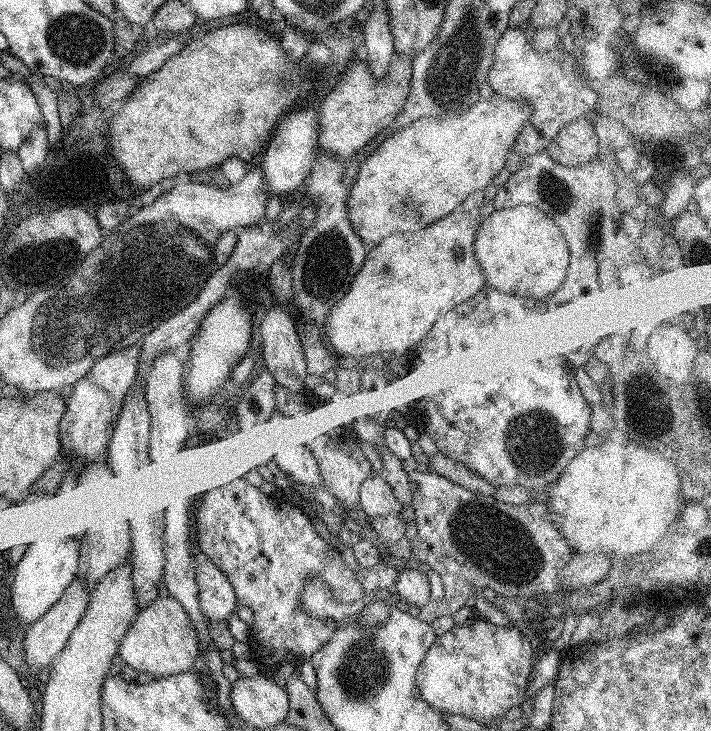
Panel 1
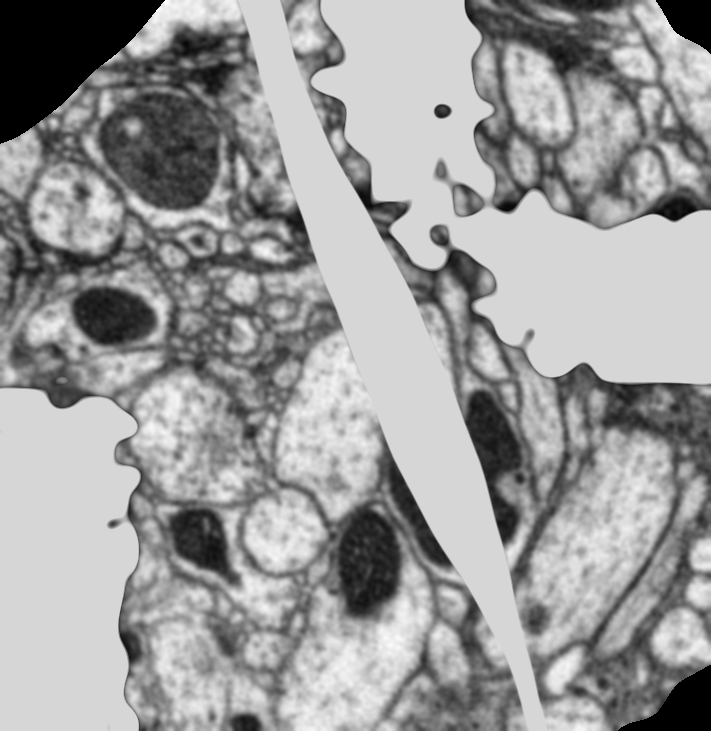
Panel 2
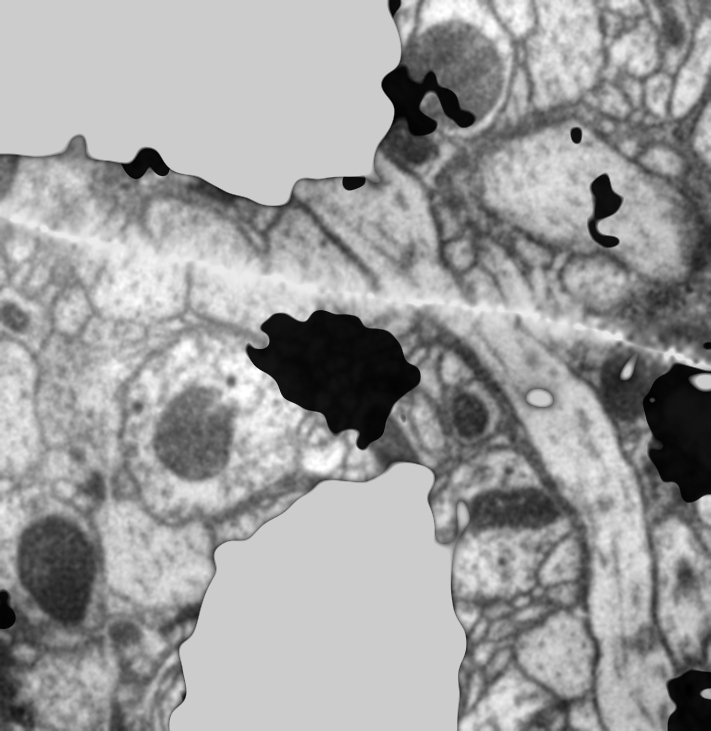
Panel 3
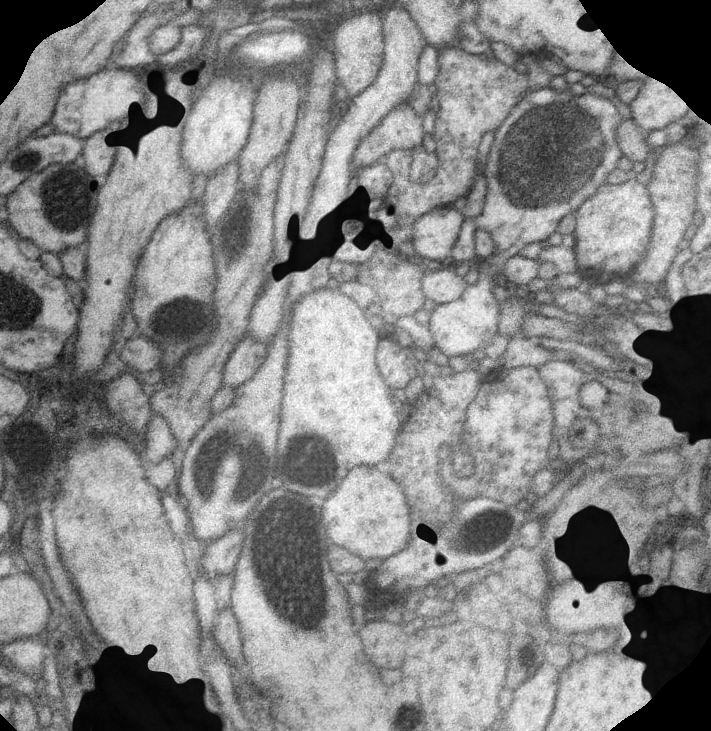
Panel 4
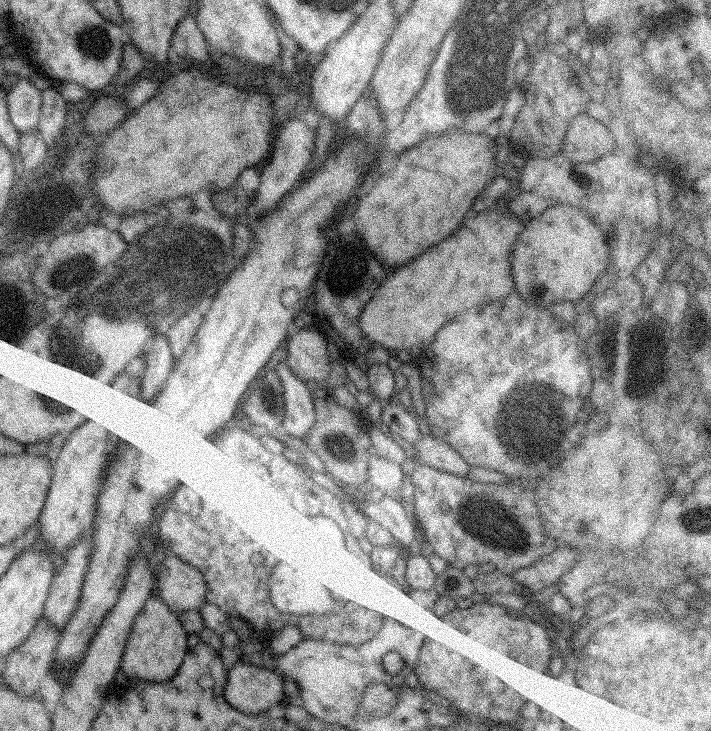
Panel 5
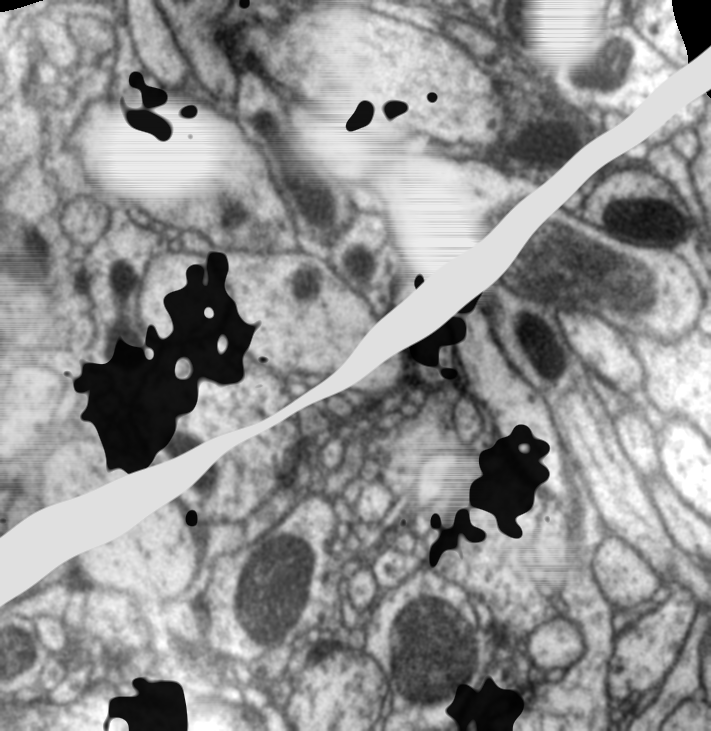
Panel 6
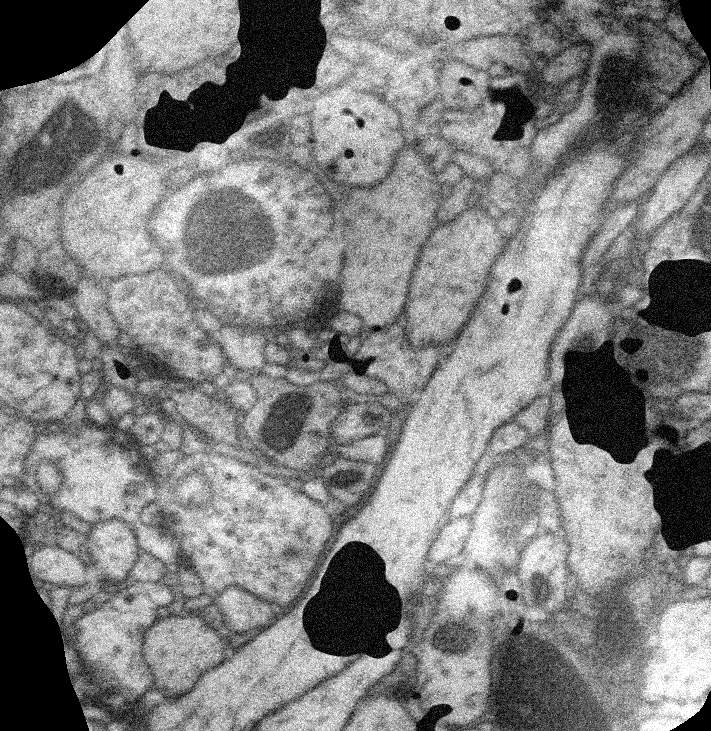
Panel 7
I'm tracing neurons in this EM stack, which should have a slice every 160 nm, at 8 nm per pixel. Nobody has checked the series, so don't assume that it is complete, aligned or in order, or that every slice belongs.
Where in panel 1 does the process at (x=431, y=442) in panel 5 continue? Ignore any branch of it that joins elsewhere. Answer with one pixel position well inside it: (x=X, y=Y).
(x=446, y=468)

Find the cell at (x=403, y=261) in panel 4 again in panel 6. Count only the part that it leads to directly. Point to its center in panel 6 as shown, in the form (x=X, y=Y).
(x=434, y=430)

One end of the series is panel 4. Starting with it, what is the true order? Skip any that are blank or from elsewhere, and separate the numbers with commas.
4, 2, 6, 1, 5, 7, 3

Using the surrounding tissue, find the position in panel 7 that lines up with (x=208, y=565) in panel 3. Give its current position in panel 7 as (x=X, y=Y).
(x=112, y=299)

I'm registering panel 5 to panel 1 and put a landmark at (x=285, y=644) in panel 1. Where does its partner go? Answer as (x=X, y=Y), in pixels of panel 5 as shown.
(x=261, y=631)

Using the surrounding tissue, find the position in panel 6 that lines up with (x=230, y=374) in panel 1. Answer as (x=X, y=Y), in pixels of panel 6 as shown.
(x=489, y=378)

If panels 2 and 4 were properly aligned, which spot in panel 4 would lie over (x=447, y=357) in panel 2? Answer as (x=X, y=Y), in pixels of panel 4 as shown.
(x=300, y=362)

